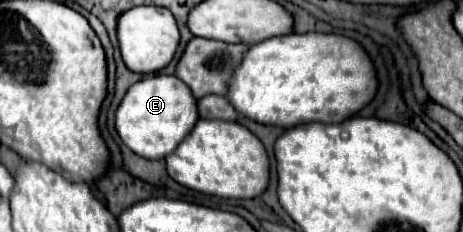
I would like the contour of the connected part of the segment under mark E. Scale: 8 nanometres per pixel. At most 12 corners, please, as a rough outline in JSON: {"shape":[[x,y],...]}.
{"shape":[[176,76],[128,88],[116,130],[138,156],[162,160],[198,122]]}

